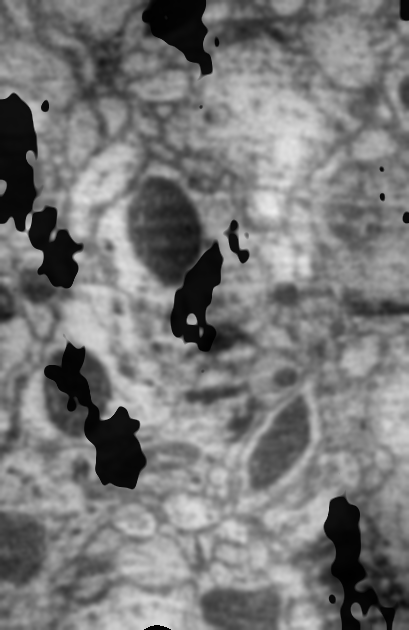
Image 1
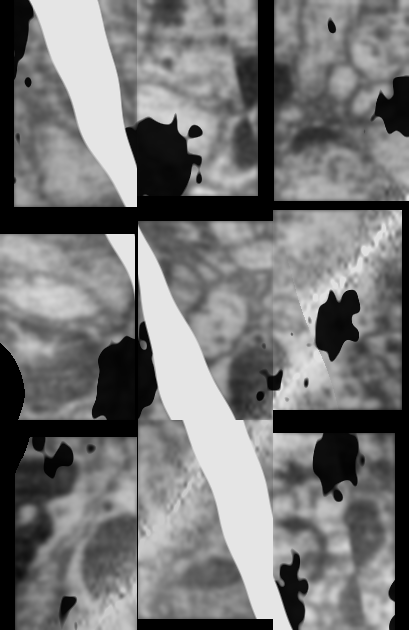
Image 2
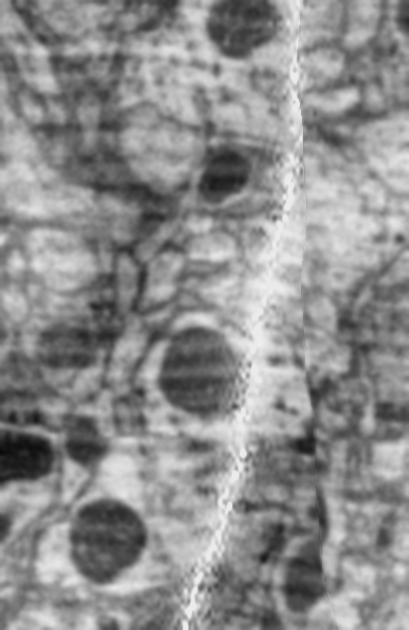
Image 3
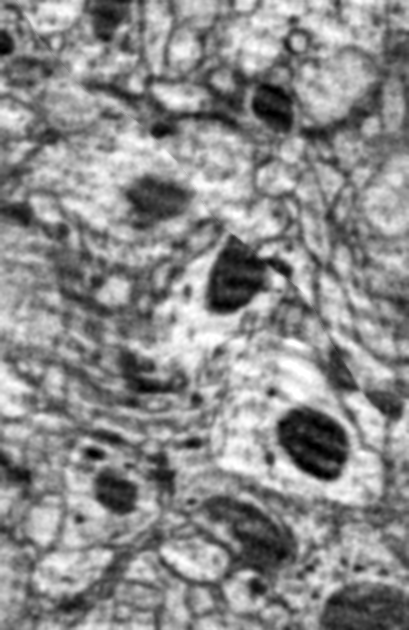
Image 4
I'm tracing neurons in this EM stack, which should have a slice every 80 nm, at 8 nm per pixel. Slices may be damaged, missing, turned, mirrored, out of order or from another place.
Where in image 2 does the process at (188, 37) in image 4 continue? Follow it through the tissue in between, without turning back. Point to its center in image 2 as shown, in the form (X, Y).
(344, 82)

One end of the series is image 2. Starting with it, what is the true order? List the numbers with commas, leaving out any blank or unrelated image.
2, 1, 3, 4

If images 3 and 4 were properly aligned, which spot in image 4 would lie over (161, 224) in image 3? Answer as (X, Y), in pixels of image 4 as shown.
(321, 152)

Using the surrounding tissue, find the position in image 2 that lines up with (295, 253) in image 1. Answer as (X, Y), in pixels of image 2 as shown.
(366, 309)

